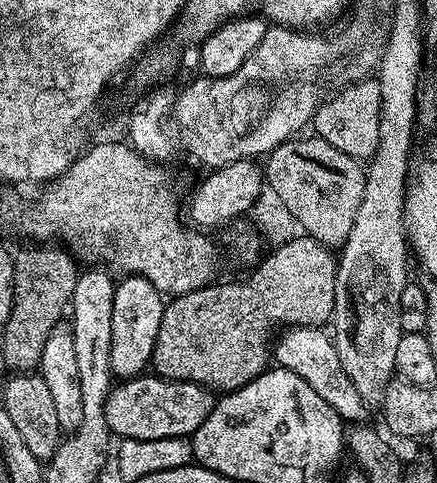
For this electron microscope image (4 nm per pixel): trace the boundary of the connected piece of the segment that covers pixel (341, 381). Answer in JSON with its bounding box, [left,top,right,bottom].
[272,327,368,425]

